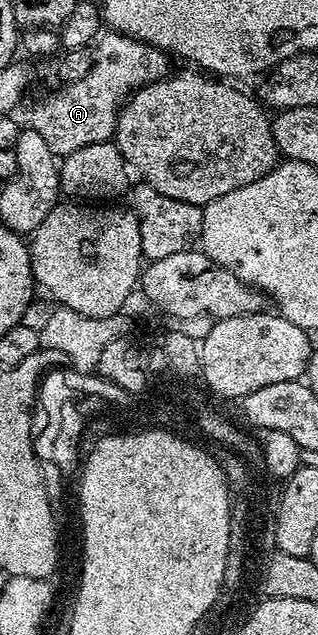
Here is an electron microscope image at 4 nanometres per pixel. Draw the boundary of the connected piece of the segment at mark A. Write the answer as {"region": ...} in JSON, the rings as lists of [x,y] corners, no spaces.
{"region":[[[113,29],[97,40],[93,53],[94,64],[86,78],[59,86],[59,91],[30,111],[28,127],[44,137],[54,156],[65,157],[84,145],[111,142],[122,104],[141,87],[167,78],[172,71],[167,52]]]}

